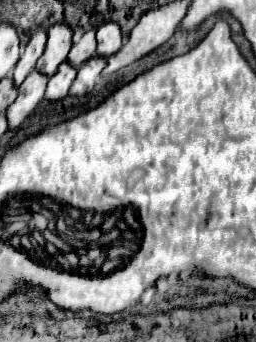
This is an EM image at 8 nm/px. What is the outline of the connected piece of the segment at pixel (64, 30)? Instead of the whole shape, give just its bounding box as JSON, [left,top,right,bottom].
[37,23,73,75]

